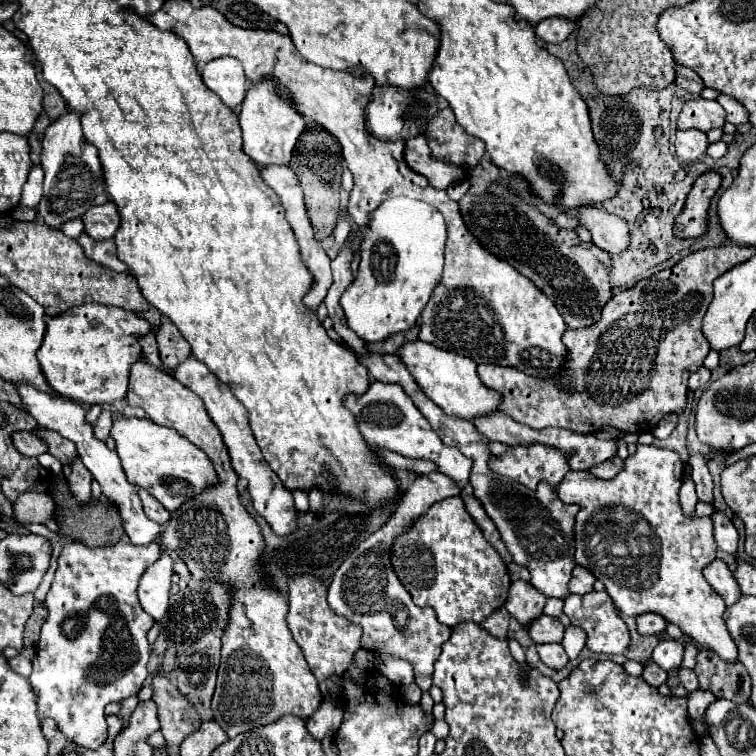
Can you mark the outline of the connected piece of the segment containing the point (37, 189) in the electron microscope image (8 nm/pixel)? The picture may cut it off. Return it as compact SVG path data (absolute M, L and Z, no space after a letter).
M32 167L30 169L30 175L28 175L28 181L22 189L22 197L20 197L20 205L24 207L34 207L40 203L42 199L42 179L44 179L44 173L42 173L42 167Z

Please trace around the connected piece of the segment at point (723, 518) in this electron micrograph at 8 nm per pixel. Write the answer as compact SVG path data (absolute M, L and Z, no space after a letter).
M714 509L710 519L714 523L714 541L716 541L718 549L734 555L736 547L738 547L738 533L736 533L732 519L720 509Z

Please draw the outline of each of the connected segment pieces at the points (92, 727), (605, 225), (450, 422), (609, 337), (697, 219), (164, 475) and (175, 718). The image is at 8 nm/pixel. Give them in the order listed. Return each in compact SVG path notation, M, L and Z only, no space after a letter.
M126 535L118 543L106 547L88 547L80 541L68 541L58 557L58 569L44 601L48 617L42 625L38 653L32 661L34 671L30 675L30 683L38 701L40 717L52 717L66 739L84 749L94 751L108 739L104 707L112 701L136 695L148 677L146 663L150 657L150 643L146 635L154 625L154 619L142 609L136 589L144 571L158 557L158 541L138 547L132 545Z
M552 203L552 207L572 215L584 229L588 229L596 247L608 253L620 253L628 247L628 225L624 219L606 213L596 205L582 205L572 211L562 209L562 203Z
M346 241L340 247L336 259L332 259L334 281L328 289L324 305L328 309L328 317L334 321L334 331L358 353L360 363L370 371L370 375L376 381L398 383L408 393L408 397L414 401L414 405L420 409L420 413L428 419L432 429L440 435L444 445L456 447L462 455L466 455L474 461L472 471L470 471L470 485L474 489L474 497L482 503L486 515L498 527L498 531L500 531L514 563L520 563L530 571L532 585L538 591L542 591L546 597L560 597L560 599L568 597L568 593L570 593L568 583L570 583L572 571L576 567L576 561L574 561L574 551L576 551L574 523L576 523L576 515L578 515L580 507L562 503L558 499L556 487L552 487L546 481L538 483L536 491L528 491L526 487L522 487L518 483L512 485L512 481L508 477L502 477L502 475L494 473L488 465L494 455L488 449L488 437L486 435L482 435L472 423L456 423L456 419L448 419L448 415L444 415L444 411L440 411L440 407L436 407L436 403L432 403L432 399L428 399L424 395L424 391L420 389L416 379L410 375L410 371L404 367L404 363L398 355L370 355L364 349L366 343L356 339L356 335L352 335L352 331L348 331L348 325L344 323L344 313L342 313L342 307L340 307L340 295L344 293L348 283L352 283L352 279L354 279L352 269L350 269L352 259L354 259L354 249L352 249L350 241Z
M726 243L722 247L708 247L686 255L680 263L664 269L648 279L638 281L630 289L614 293L604 305L600 319L584 329L566 329L562 341L566 345L566 359L562 371L552 379L542 379L536 383L534 377L516 371L516 367L502 365L478 365L478 375L504 395L502 411L510 415L516 423L528 425L532 429L562 427L574 433L598 433L604 425L612 425L622 433L646 433L654 431L656 423L668 415L682 415L688 403L688 377L702 367L710 343L702 333L702 321L712 303L712 283L716 277L724 275L734 265L750 259L754 251L748 247L736 247L736 243Z
M708 171L694 181L686 197L684 209L680 211L674 223L674 235L678 239L696 239L706 231L708 205L714 193L718 191L720 183L722 183L722 177L716 171Z
M114 413L114 425L110 435L116 441L116 453L122 461L128 481L146 489L154 499L158 499L172 513L188 499L208 489L214 489L220 483L212 467L212 461L204 451L200 451L196 445L192 445L176 431L156 425L146 417L126 419L124 415Z
M164 675L152 677L152 699L158 705L160 715L160 731L168 743L168 747L178 747L184 737L188 737L196 727L200 727L200 717L196 709L180 695L172 681Z

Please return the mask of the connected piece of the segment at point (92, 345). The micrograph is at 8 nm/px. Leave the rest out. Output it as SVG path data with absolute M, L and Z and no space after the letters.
M96 303L72 307L48 321L44 343L38 349L42 373L56 393L80 405L112 405L124 399L130 365L140 357L140 353L134 353L134 339L148 333L150 327L146 319L120 307Z

